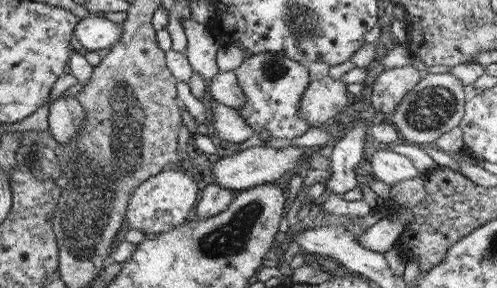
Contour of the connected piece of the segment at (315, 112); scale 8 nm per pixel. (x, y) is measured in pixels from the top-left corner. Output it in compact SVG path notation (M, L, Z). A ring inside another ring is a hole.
M317 76L306 86L301 98L301 115L307 119L309 126L323 126L345 110L350 102L346 84L328 76Z

